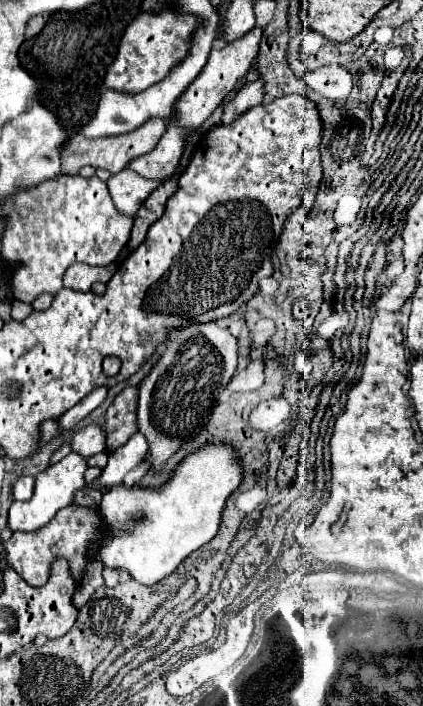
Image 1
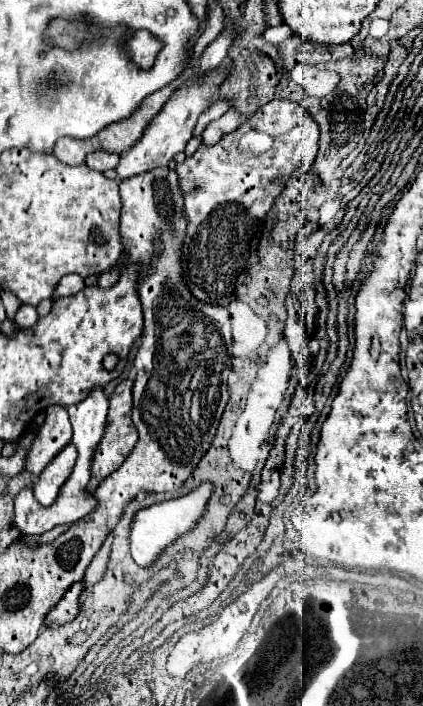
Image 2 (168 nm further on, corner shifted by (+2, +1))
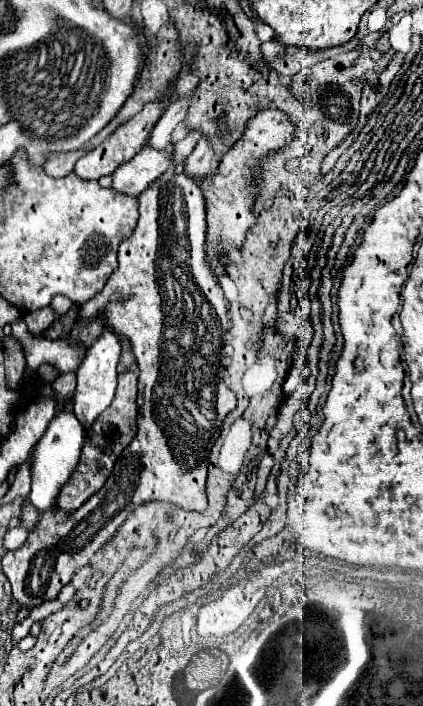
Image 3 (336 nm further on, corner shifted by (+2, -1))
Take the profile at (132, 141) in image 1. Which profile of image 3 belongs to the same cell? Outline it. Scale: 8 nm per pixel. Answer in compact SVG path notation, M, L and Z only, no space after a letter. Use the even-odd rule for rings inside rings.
M83 150L51 153L47 156L43 168L49 176L53 176L53 178L61 178L61 176L67 176L67 174L73 170L75 162L77 162L81 156L83 156Z

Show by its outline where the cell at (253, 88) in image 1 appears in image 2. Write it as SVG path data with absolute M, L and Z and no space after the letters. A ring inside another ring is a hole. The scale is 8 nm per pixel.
M227 110L221 118L213 120L213 122L203 130L203 134L201 134L201 136L203 136L203 144L205 144L205 146L217 144L217 140L221 140L225 134L237 130L239 122L241 122L241 118L237 116L237 112Z

